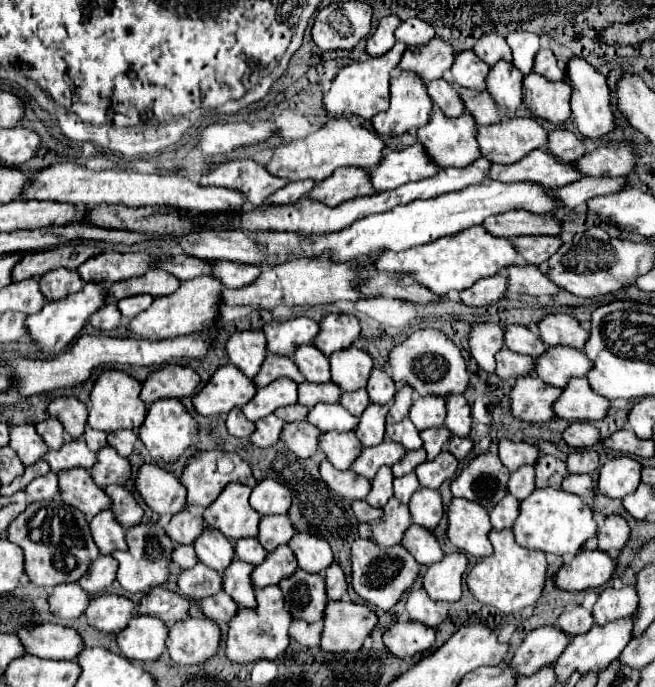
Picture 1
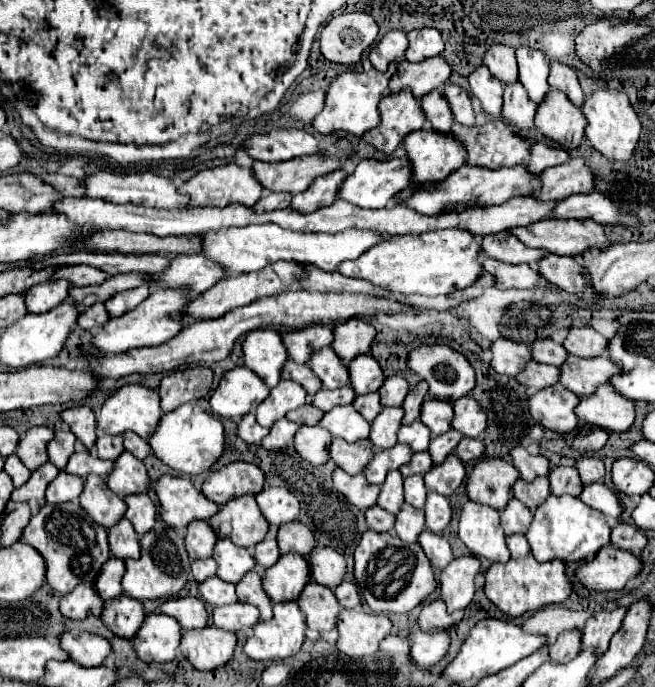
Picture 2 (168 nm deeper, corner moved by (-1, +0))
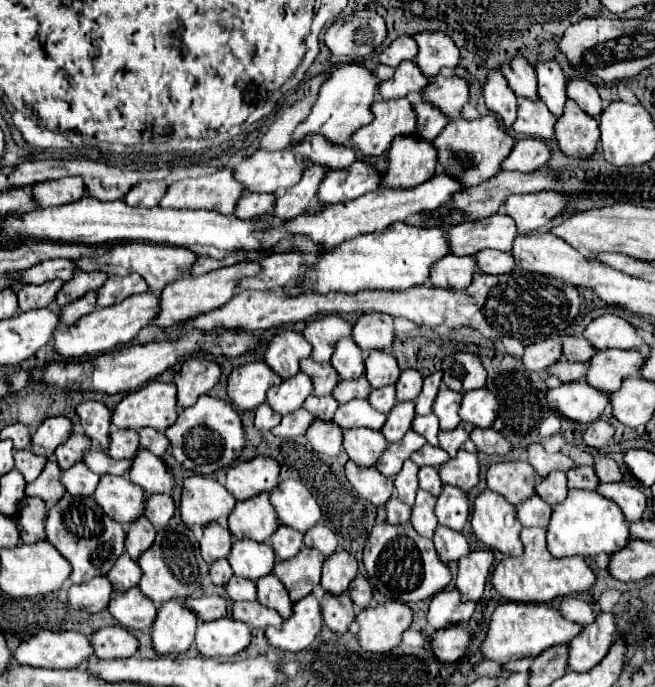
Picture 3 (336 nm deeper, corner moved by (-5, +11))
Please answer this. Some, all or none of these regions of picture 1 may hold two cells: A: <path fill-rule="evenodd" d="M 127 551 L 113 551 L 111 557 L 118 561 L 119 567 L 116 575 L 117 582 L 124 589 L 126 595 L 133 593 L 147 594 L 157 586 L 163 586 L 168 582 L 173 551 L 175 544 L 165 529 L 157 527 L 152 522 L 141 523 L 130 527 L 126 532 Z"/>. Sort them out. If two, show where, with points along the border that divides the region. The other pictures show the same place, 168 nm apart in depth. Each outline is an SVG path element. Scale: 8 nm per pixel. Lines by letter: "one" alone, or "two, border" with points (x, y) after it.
A: one

